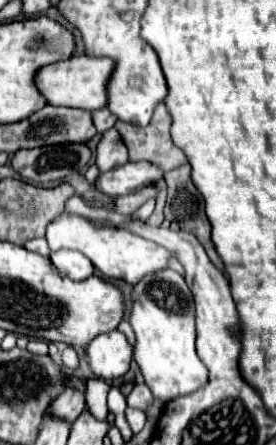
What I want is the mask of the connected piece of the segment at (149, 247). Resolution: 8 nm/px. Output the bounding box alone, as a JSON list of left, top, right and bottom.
[46,214,174,284]

